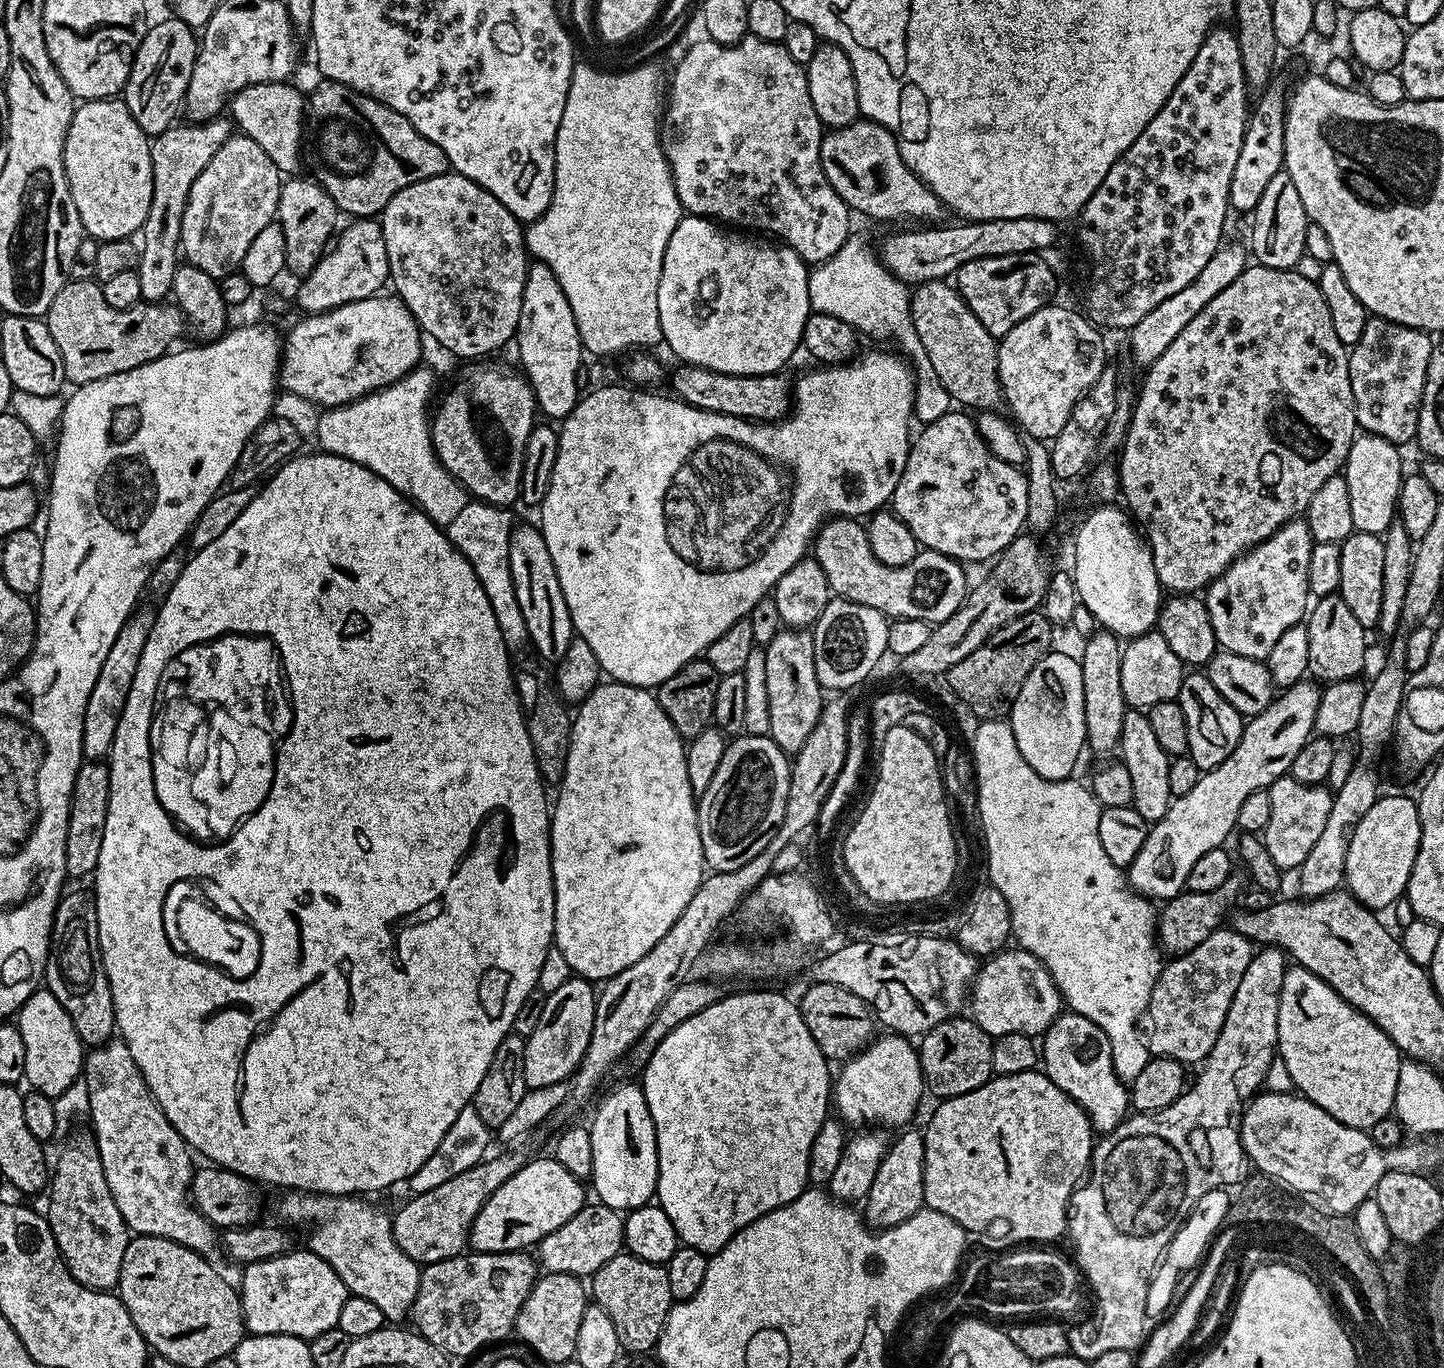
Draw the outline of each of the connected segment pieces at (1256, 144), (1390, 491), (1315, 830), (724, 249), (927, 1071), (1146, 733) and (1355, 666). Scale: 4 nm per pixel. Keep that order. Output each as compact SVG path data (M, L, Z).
M1272 86L1266 88L1261 93L1262 98L1257 104L1255 101L1249 113L1248 129L1244 132L1242 149L1239 150L1234 178L1231 179L1228 191L1229 205L1233 211L1248 213L1255 211L1267 183L1283 169L1287 99L1274 88Z
M1367 434L1357 435L1350 446L1342 474L1346 478L1346 486L1350 486L1350 515L1354 517L1355 531L1380 536L1397 519L1396 503L1400 484L1406 475L1400 452L1401 449L1386 438Z
M1291 774L1279 776L1266 791L1270 794L1270 822L1262 833L1266 850L1281 870L1299 869L1325 829L1334 794L1324 784L1303 784Z
M681 215L678 226L672 228L670 242L664 244L662 258L662 274L656 281L656 314L658 317L658 332L668 343L668 348L677 356L677 361L693 364L695 368L714 370L722 374L738 374L739 376L770 376L781 371L780 368L792 355L796 348L801 347L804 338L804 327L812 312L810 306L810 290L808 289L808 274L810 268L804 259L783 242L773 242L768 238L761 238L756 234L745 234L740 230L729 230L724 226L717 226L713 221L702 216Z
M971 1018L943 1020L925 1032L919 1037L918 1051L927 1091L931 1095L933 1092L936 1098L947 1098L978 1090L978 1086L985 1084L994 1075L990 1062L992 1042L993 1037L988 1036L986 1030L982 1030L982 1026L978 1026Z
M1129 710L1122 718L1122 734L1118 745L1119 759L1130 773L1130 782L1134 782L1134 794L1131 807L1142 814L1142 818L1149 822L1155 822L1166 814L1171 806L1173 797L1170 794L1170 758L1166 750L1158 743L1158 737L1150 727L1150 718L1147 711Z
M1339 594L1321 596L1311 605L1306 616L1308 633L1310 634L1310 662L1308 671L1317 681L1355 680L1364 668L1364 655L1368 652L1369 633L1354 618L1350 606Z

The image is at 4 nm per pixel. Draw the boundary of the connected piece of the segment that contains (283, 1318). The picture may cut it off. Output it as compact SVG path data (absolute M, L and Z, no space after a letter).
M293 1250L278 1258L266 1258L266 1262L243 1265L238 1280L240 1305L244 1315L244 1327L254 1336L296 1336L311 1341L318 1334L336 1327L338 1314L342 1314L342 1302L350 1295L347 1286L326 1261L310 1250Z

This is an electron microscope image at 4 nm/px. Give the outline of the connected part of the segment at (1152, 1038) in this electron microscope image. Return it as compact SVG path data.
M1221 926L1214 934L1210 934L1210 938L1206 938L1206 942L1194 946L1194 950L1190 950L1184 956L1169 959L1165 963L1150 994L1146 1013L1146 1043L1152 1056L1174 1058L1185 1066L1199 1065L1208 1057L1214 1042L1218 1042L1218 1034L1222 1034L1226 1010L1230 1010L1230 1002L1234 1002L1234 990L1238 990L1238 982L1242 982L1246 966L1250 966L1253 951L1253 941L1232 931L1231 927Z

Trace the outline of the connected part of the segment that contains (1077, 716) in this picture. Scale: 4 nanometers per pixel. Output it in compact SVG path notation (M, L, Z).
M1049 651L1030 670L1018 698L1012 703L1010 723L1014 730L1014 742L1022 750L1022 758L1030 762L1034 770L1047 780L1067 780L1073 775L1080 751L1085 751L1088 735L1082 702L1082 670L1075 655Z

